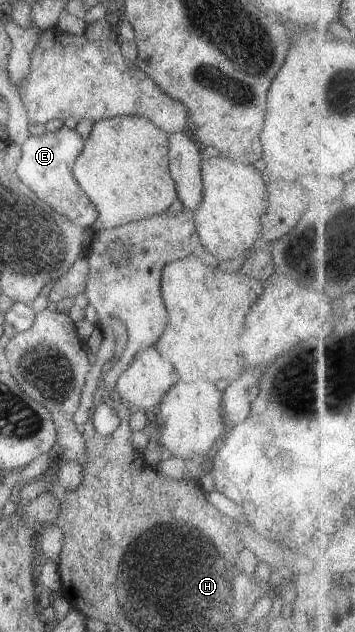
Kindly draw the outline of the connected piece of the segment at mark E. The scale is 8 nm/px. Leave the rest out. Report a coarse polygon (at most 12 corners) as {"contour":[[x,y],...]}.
{"contour":[[74,129],[30,135],[18,179],[56,214],[91,228],[96,208],[72,176]]}

